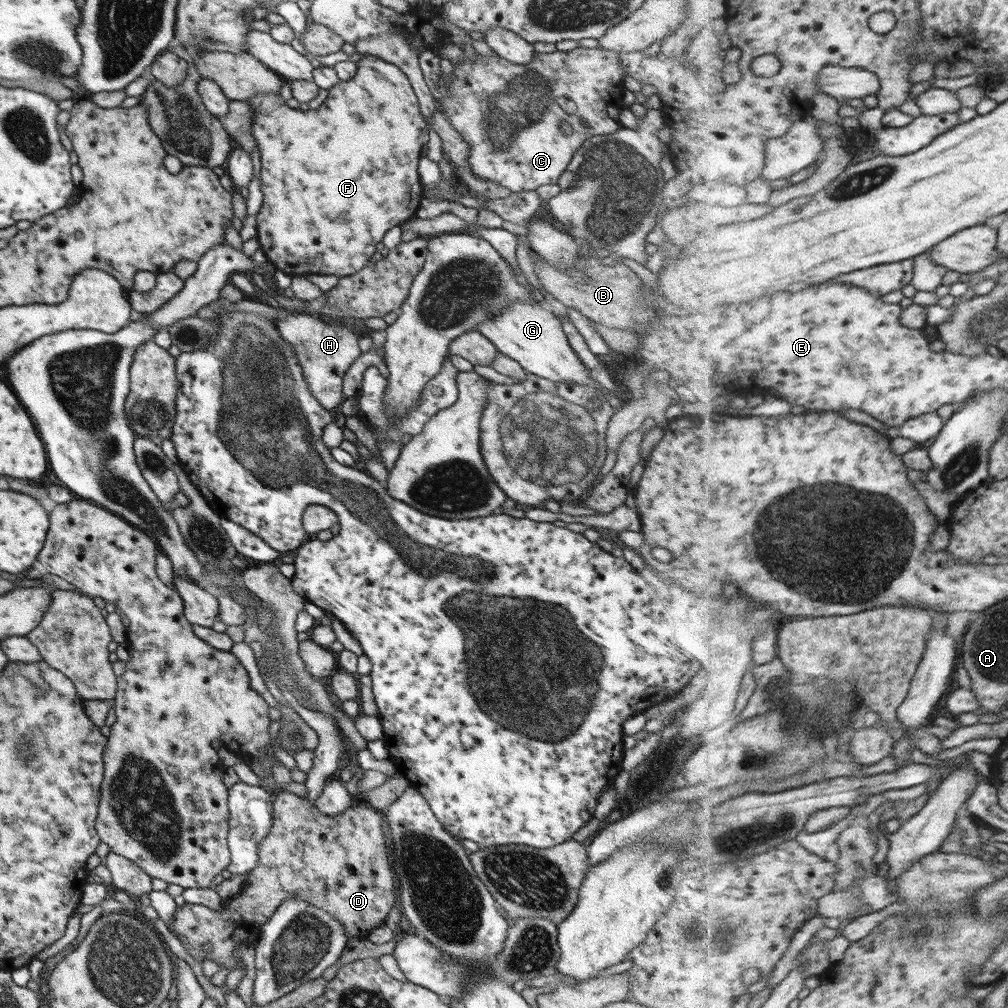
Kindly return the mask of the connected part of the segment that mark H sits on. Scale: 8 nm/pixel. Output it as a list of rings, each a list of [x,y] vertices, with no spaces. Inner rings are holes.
[[[288,314],[286,318],[271,318],[280,336],[292,345],[293,351],[301,366],[306,384],[314,398],[326,409],[334,410],[346,399],[342,393],[342,378],[354,360],[358,360],[362,352],[358,347],[359,333],[346,325],[303,314]]]

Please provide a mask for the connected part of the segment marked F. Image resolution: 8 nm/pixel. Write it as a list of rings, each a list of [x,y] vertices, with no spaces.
[[[366,55],[357,64],[357,73],[354,78],[339,81],[336,86],[329,89],[324,102],[315,110],[291,108],[286,105],[286,100],[278,93],[266,93],[264,96],[256,95],[248,99],[249,105],[255,113],[251,131],[256,146],[260,152],[262,170],[260,172],[262,181],[262,194],[264,195],[260,211],[255,216],[257,221],[257,239],[260,249],[267,256],[267,260],[275,269],[282,270],[291,276],[305,276],[310,274],[332,274],[332,276],[345,277],[356,274],[364,268],[376,251],[376,245],[383,242],[387,230],[400,226],[404,221],[415,217],[418,206],[423,198],[422,184],[418,175],[418,163],[422,148],[429,141],[430,126],[425,116],[422,116],[419,100],[412,88],[408,77],[395,64],[377,56]]]

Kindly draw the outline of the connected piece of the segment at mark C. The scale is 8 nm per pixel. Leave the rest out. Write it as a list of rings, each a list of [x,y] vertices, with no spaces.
[[[576,47],[570,51],[556,51],[548,53],[535,54],[535,58],[528,64],[514,64],[509,60],[500,58],[499,55],[483,56],[478,55],[475,58],[464,57],[462,65],[454,65],[454,76],[451,84],[445,84],[440,74],[439,90],[444,97],[443,105],[446,110],[446,118],[452,123],[453,127],[464,137],[469,144],[469,165],[470,172],[482,180],[490,180],[508,188],[511,193],[522,190],[534,190],[547,184],[557,184],[559,177],[566,171],[574,153],[581,147],[581,144],[590,137],[598,135],[607,135],[616,132],[622,125],[619,121],[620,111],[626,106],[622,103],[622,93],[625,89],[623,80],[625,70],[622,68],[619,52],[615,50],[603,49],[602,47],[585,48]]]

